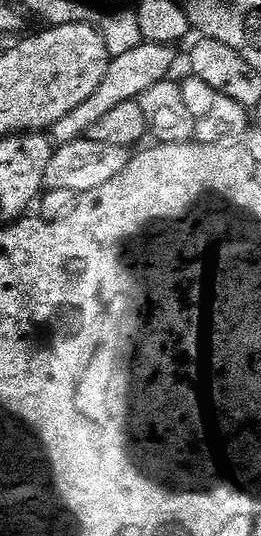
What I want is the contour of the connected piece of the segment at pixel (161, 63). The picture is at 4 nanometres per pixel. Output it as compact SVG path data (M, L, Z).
M141 40L139 45L130 47L130 51L115 54L109 60L108 69L102 75L98 87L94 87L92 94L82 99L78 107L74 107L65 117L58 119L50 127L53 142L73 141L76 137L85 136L91 130L92 125L98 123L102 115L106 115L106 111L112 110L116 104L123 101L137 100L140 93L146 91L146 87L165 80L171 74L168 72L171 71L172 64L176 61L176 53L172 49L175 48L171 44L163 45L158 41Z

